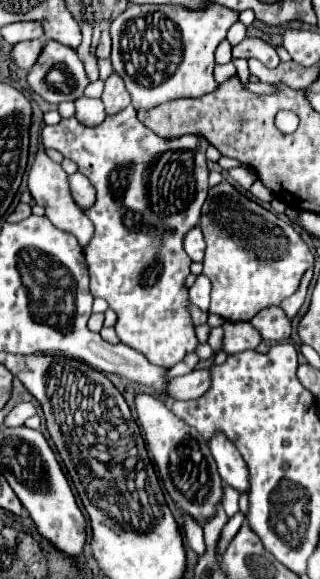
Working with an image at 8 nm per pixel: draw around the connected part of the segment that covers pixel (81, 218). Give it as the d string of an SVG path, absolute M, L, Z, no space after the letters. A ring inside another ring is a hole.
M38 149L38 151L36 151L36 159L34 159L34 163L32 163L32 167L30 167L30 173L28 173L28 189L30 189L32 197L34 197L34 203L38 203L40 207L46 209L46 217L48 217L58 229L64 229L64 231L76 235L76 237L78 237L78 243L80 243L82 247L88 245L88 241L90 241L92 235L94 235L94 225L92 225L92 221L84 215L84 211L74 203L74 199L72 199L72 195L70 195L70 189L68 189L68 179L66 179L64 169L62 169L58 163L54 163L54 161L46 155L44 149Z

